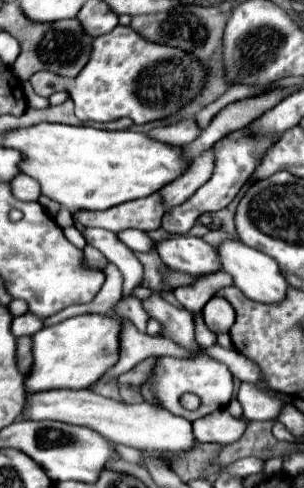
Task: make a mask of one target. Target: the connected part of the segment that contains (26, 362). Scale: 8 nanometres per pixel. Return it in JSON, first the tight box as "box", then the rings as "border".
{"box":[17,337,33,377],"border":[[[19,337],[17,339],[17,367],[23,377],[31,371],[33,355],[31,355],[31,337]]]}

